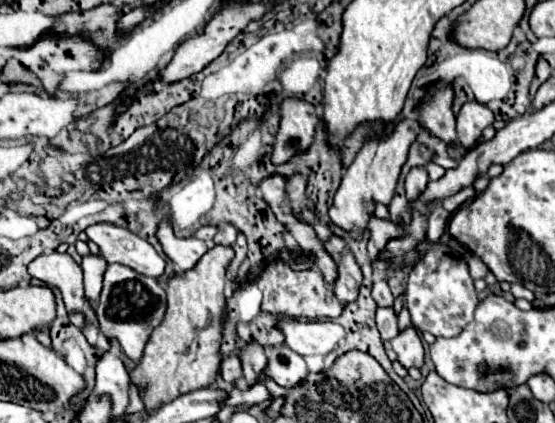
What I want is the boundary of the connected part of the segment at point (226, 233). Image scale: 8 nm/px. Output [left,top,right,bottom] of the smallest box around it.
[214,224,236,244]

